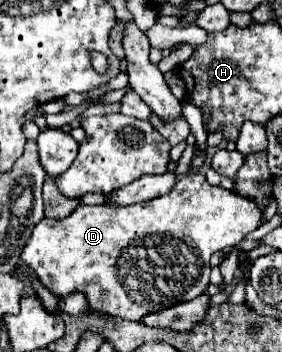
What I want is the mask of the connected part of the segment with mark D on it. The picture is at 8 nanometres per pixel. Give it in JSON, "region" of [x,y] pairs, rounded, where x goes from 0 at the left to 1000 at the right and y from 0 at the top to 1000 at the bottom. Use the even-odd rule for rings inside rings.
{"region":[[[674,489],[660,500],[645,500],[617,534],[553,563],[553,568],[525,568],[525,574],[504,574],[504,580],[468,580],[468,585],[440,585],[440,591],[390,591],[390,585],[277,585],[241,619],[227,625],[184,625],[184,619],[149,619],[135,636],[128,636],[128,653],[113,659],[113,676],[99,682],[99,693],[85,699],[78,710],[78,744],[113,761],[135,784],[135,795],[184,830],[184,835],[206,835],[206,841],[234,841],[234,835],[262,835],[262,830],[291,830],[305,841],[312,858],[326,858],[319,875],[333,881],[355,881],[355,886],[390,886],[397,892],[397,847],[440,847],[440,869],[468,869],[468,858],[454,858],[454,835],[468,835],[468,824],[482,824],[482,915],[518,898],[518,892],[539,892],[539,886],[560,886],[560,881],[582,881],[582,875],[603,875],[610,864],[631,864],[631,858],[660,858],[660,852],[681,852],[695,841],[709,841],[730,813],[745,807],[745,727],[766,716],[766,710],[794,710],[794,705],[823,705],[830,693],[844,693],[851,682],[865,682],[865,670],[894,653],[908,653],[915,642],[929,642],[943,625],[936,625],[936,608],[929,597],[915,591],[915,580],[887,563],[865,563],[823,540],[801,540],[787,528],[752,528],[738,523],[730,500],[723,494],[702,494],[702,489]]]}

